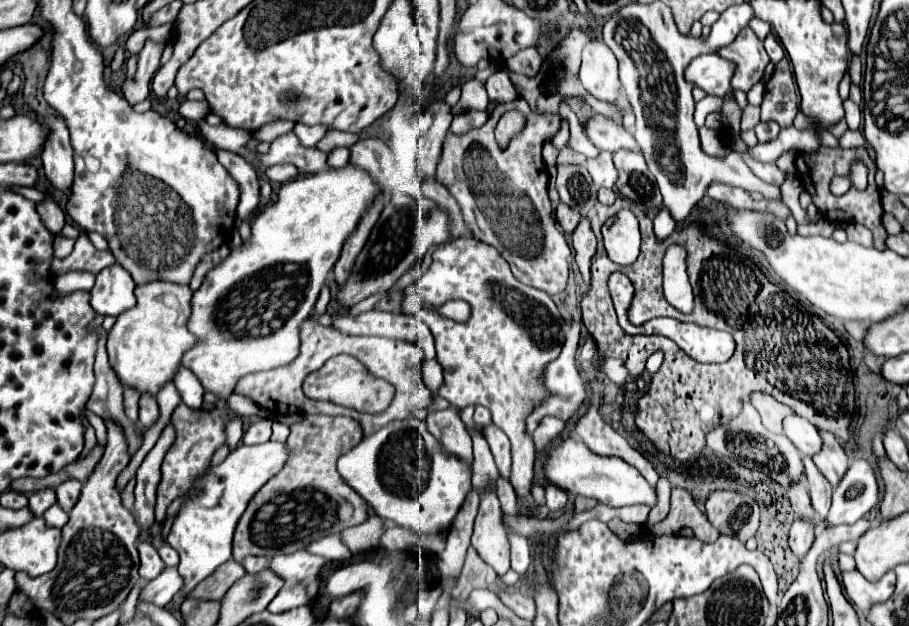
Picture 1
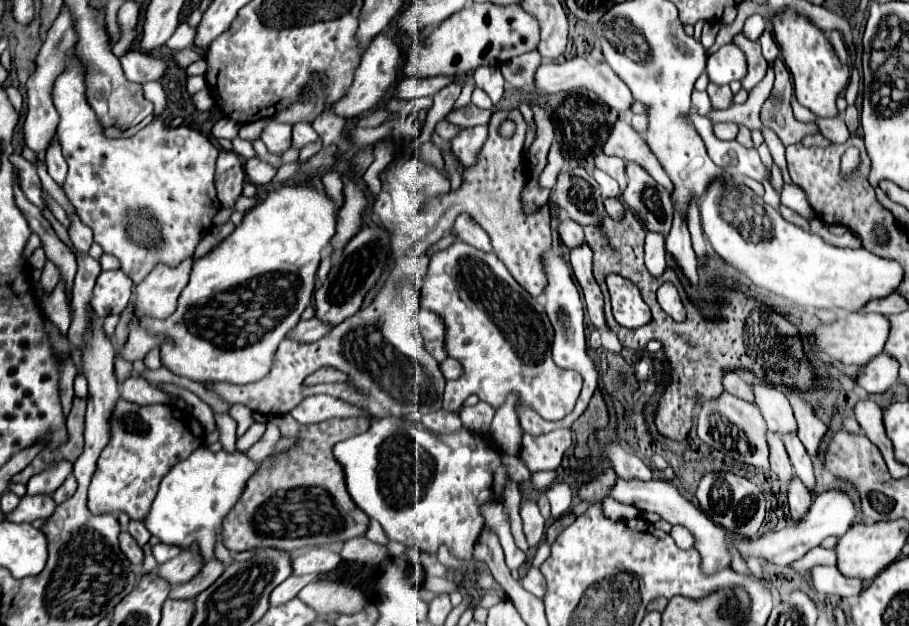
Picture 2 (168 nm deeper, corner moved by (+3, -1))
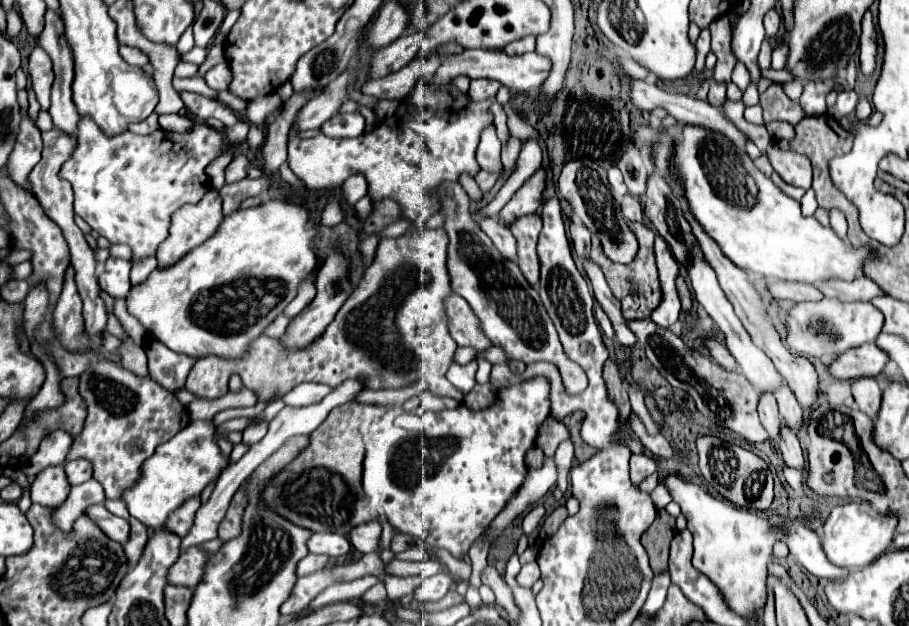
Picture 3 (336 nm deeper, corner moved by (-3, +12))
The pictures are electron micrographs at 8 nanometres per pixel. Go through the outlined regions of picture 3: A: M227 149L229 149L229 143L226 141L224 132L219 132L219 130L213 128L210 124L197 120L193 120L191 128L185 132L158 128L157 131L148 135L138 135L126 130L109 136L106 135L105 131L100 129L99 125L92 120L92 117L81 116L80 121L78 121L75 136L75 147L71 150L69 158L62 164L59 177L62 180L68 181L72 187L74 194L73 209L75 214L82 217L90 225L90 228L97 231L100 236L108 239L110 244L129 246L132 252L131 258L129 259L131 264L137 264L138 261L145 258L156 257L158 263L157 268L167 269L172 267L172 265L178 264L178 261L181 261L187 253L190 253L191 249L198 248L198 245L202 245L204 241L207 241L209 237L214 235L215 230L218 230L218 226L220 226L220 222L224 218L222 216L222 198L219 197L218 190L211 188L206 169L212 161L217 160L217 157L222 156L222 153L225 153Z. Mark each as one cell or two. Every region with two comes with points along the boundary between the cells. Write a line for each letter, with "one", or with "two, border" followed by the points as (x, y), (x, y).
A: two, border (211, 189), (197, 202), (185, 203), (170, 216), (167, 237), (157, 247), (155, 256)

